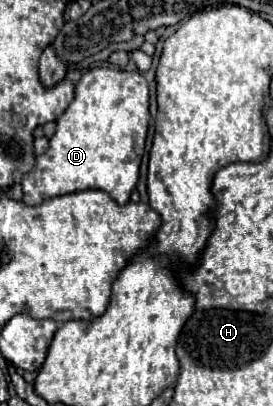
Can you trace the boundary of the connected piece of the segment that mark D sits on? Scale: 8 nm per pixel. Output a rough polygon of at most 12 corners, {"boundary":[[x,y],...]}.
{"boundary":[[91,69],[23,177],[23,203],[125,205],[149,129],[139,71]]}

